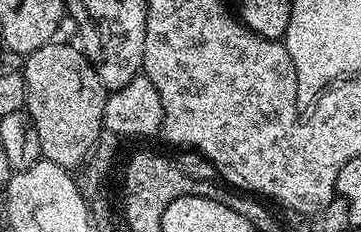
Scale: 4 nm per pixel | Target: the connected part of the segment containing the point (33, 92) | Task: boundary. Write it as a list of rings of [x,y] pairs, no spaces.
[[[60,41],[48,43],[24,58],[21,67],[24,85],[27,89],[25,108],[35,124],[39,136],[39,147],[42,158],[49,163],[57,164],[65,170],[78,168],[84,161],[95,139],[104,128],[102,121],[103,108],[108,99],[108,91],[94,67],[78,46],[65,45]]]

